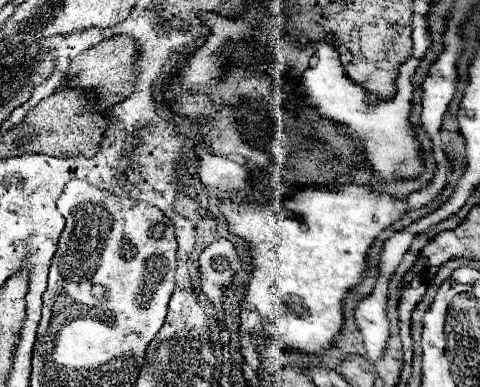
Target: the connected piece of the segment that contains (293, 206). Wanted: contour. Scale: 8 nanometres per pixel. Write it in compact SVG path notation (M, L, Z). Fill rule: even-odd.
M450 18L448 32L444 34L444 54L440 54L440 58L432 64L424 82L422 130L434 142L434 156L438 164L430 186L410 194L406 200L376 194L370 186L346 184L332 188L310 184L294 196L279 201L270 199L257 204L236 204L230 200L220 202L220 212L226 216L230 232L250 242L254 258L254 272L246 294L250 310L244 312L242 318L244 370L250 370L250 360L260 360L258 340L262 335L271 338L280 336L290 352L324 356L342 334L346 292L366 278L366 260L372 242L406 212L428 206L440 198L446 186L446 170L450 166L440 142L440 128L442 116L456 94L458 60L464 52L464 48L456 48L458 32L458 22ZM261 315L264 317L262 324L259 320Z

